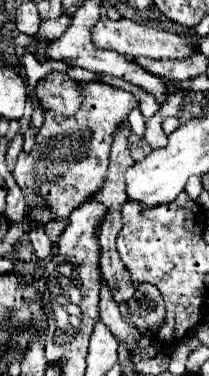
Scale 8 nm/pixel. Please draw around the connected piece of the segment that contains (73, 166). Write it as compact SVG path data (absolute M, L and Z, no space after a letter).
M86 83L84 103L78 115L62 117L48 111L32 153L20 153L16 159L16 183L24 191L28 205L36 203L34 195L42 195L44 201L52 205L54 219L62 219L102 189L108 177L108 157L114 135L138 105L140 101L130 91L106 83Z

